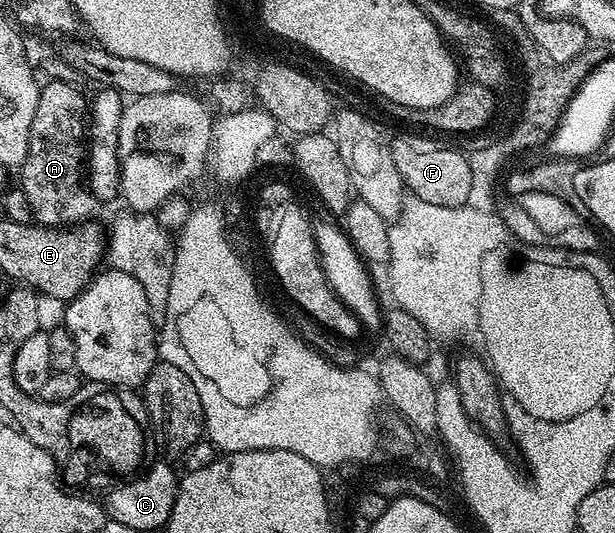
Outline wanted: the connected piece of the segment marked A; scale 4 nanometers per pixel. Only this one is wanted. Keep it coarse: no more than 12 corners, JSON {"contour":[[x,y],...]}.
{"contour":[[44,81],[21,189],[34,221],[96,217],[84,185],[85,111],[73,82]]}

